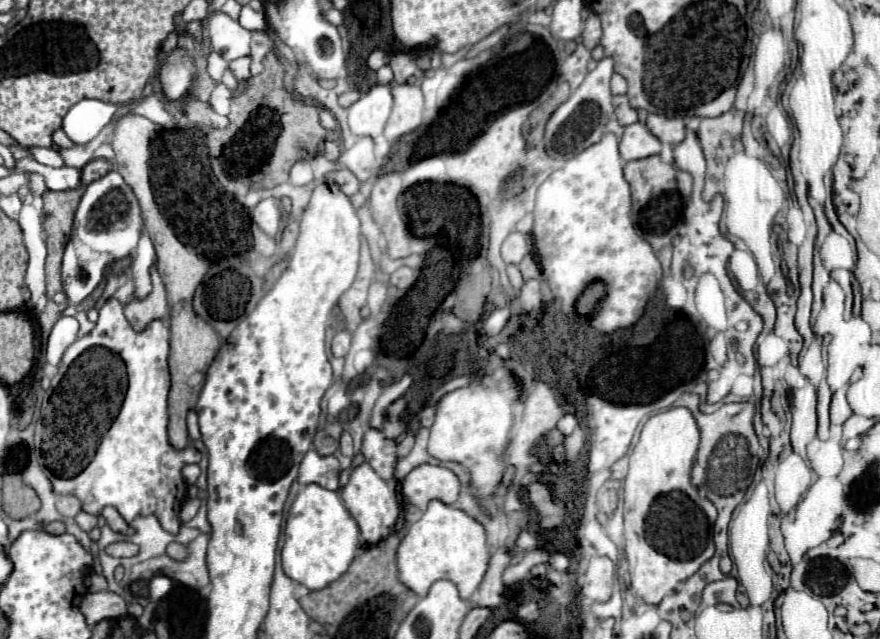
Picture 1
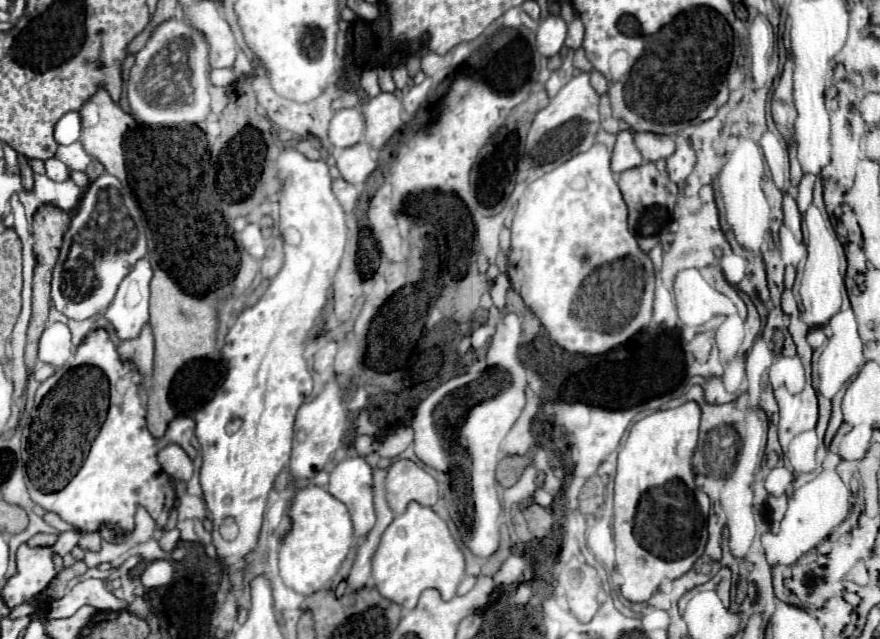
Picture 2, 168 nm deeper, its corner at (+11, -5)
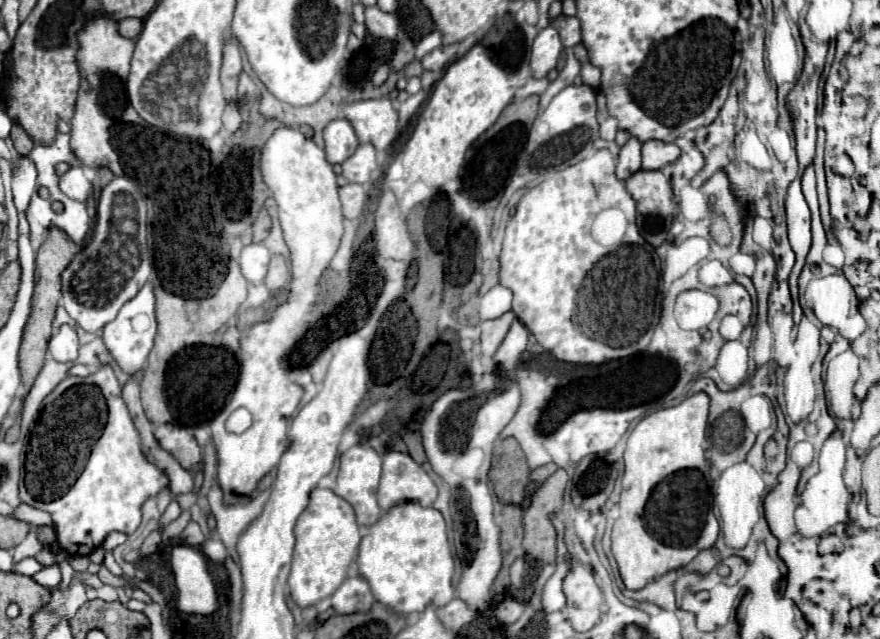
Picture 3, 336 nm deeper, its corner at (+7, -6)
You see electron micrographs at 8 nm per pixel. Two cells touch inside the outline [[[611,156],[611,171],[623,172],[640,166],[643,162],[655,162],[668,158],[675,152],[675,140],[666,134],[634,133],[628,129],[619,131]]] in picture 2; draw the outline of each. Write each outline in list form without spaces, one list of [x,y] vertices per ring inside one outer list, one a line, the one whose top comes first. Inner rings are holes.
[[[628,129],[619,131],[616,135],[617,142],[615,142],[613,156],[611,156],[611,171],[619,174],[619,172],[643,164],[642,154],[635,146],[634,131]]]
[[[637,132],[634,133],[634,142],[642,154],[643,162],[668,158],[675,152],[675,140],[666,134]]]

